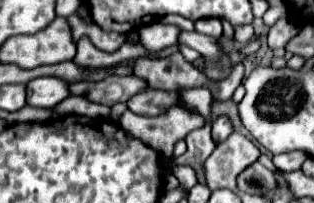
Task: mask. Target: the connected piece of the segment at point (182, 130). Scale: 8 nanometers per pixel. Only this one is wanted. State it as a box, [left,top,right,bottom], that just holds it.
[119,106,203,158]

